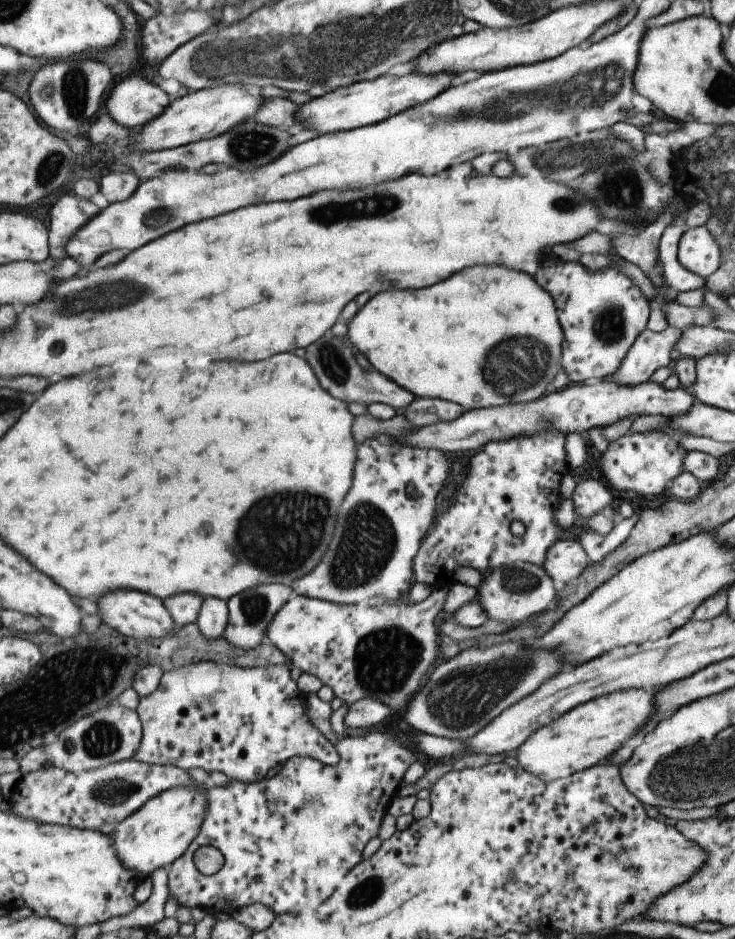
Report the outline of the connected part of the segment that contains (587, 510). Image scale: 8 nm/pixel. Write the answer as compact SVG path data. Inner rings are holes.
M587 479L578 482L571 494L575 517L588 519L607 506L616 507L619 501L604 482Z

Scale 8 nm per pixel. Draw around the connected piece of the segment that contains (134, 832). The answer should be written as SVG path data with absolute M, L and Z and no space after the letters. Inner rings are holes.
M197 783L196 785L172 786L145 801L137 810L120 820L115 830L109 834L114 842L118 861L121 861L126 869L134 870L134 873L145 873L146 876L155 869L169 867L176 858L179 858L185 852L189 843L198 833L206 813L205 795L200 784Z

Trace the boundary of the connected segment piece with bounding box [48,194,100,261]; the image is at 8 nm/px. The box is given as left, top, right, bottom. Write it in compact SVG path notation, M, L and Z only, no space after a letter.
M73 194L62 196L50 209L48 258L63 259L66 242L99 211L89 199L83 200Z

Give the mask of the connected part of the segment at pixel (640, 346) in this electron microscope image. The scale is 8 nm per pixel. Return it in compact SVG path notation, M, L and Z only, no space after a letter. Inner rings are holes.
M668 326L660 332L643 329L629 347L625 358L608 381L623 386L633 386L646 381L658 368L671 364L669 354L684 328Z

